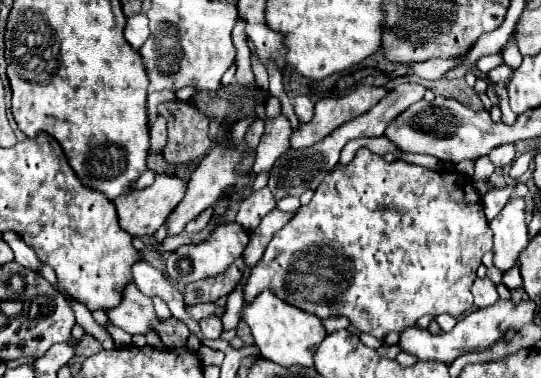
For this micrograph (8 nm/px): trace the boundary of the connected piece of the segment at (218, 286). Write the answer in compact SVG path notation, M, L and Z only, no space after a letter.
M239 257L223 275L217 275L215 279L203 279L203 281L189 283L183 293L183 301L187 307L199 305L199 303L215 303L217 299L233 291L241 275L243 275L243 259Z

